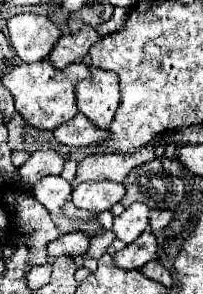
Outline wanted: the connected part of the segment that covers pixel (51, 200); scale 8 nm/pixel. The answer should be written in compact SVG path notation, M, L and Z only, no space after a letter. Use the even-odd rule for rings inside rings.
M48 176L34 186L34 196L46 206L46 210L50 210L58 230L74 232L74 228L78 228L80 232L80 222L66 218L62 214L62 208L70 200L70 194L72 194L72 186L62 176Z

